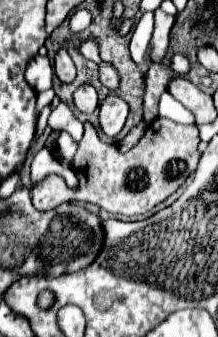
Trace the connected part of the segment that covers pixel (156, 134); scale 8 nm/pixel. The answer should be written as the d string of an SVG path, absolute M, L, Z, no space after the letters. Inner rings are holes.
M158 118L148 126L146 134L134 148L128 152L118 152L116 144L104 144L98 138L96 128L90 122L84 122L84 136L72 162L72 170L78 176L78 188L70 188L62 176L48 176L32 188L32 204L38 210L52 210L58 204L78 200L98 204L110 214L146 214L164 202L170 194L174 194L196 170L200 160L198 144L198 128L180 126L168 118Z

